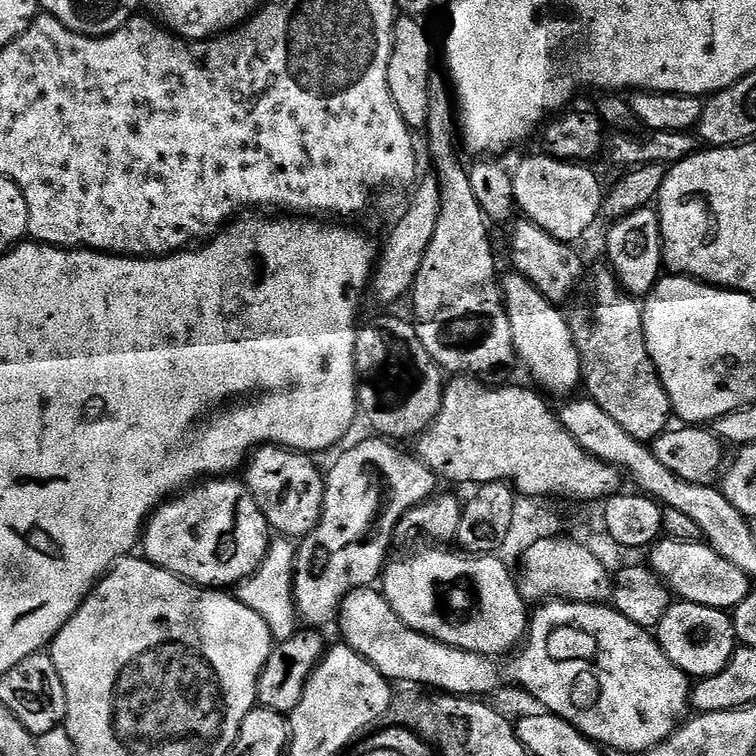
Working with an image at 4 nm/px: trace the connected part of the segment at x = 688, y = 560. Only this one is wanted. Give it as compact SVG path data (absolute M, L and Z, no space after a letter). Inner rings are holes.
M664 538L651 545L651 552L650 566L681 601L711 608L734 610L748 596L750 591L748 576L742 574L738 566L726 562L726 558L722 558L703 542L691 544Z

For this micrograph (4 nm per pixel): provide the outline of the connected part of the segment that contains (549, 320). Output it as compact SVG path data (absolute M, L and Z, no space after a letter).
M511 275L503 277L502 291L504 308L510 318L512 344L516 348L519 363L524 363L532 371L533 378L541 384L539 387L545 393L553 392L556 396L564 396L563 398L571 397L575 393L572 391L581 387L582 373L580 355L570 334L567 315L557 305L551 304L526 277Z

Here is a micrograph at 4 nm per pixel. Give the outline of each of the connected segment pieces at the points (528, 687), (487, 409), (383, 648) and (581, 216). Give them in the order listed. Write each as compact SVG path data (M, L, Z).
M552 598L539 606L541 608L537 612L535 609L531 613L528 621L528 634L523 641L522 647L507 661L509 664L508 679L506 680L509 685L517 685L524 688L542 706L547 708L547 711L552 712L566 722L570 722L582 735L605 749L607 749L606 747L617 748L620 752L646 754L651 748L657 748L664 743L680 727L686 716L684 711L689 711L690 708L690 678L681 668L674 666L674 662L670 662L670 658L666 658L666 654L660 649L660 644L656 640L655 635L649 629L642 626L634 626L634 622L630 622L630 618L626 618L622 613L617 612L615 608L605 606L603 603L576 603L569 599Z
M456 376L445 383L438 418L434 418L432 425L415 441L414 449L415 455L436 477L473 486L504 482L512 485L521 497L565 496L568 500L593 502L603 502L625 487L626 480L620 469L582 450L539 391L504 387L508 386L489 386L470 376Z
M375 587L354 590L341 602L339 624L343 643L369 660L390 682L405 680L408 686L425 684L428 688L437 688L437 693L465 698L484 698L501 687L500 668L496 665L499 663L495 659L449 648L434 638L415 632L394 614L383 591Z
M551 154L528 156L511 173L515 207L546 234L558 238L563 244L575 245L602 216L605 189L600 180L584 162L555 160Z

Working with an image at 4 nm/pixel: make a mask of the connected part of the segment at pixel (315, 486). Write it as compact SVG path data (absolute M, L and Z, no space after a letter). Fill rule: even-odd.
M265 444L249 456L242 469L242 482L250 494L254 494L254 502L258 502L262 514L267 518L269 529L281 537L309 536L320 520L320 512L324 509L326 476L312 460L315 459L309 453Z

